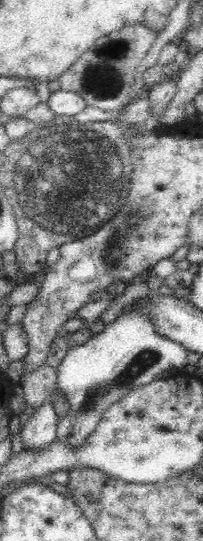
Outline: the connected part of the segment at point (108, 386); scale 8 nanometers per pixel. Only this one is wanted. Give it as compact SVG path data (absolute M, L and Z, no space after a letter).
M139 305L128 313L125 311L114 322L106 324L102 331L92 335L85 344L68 348L56 367L56 386L69 403L68 413L57 416L50 400L36 408L20 431L22 450L37 450L53 441L79 448L112 404L125 398L133 388L154 381L159 374L185 366L187 354L181 344L157 333L145 305Z

